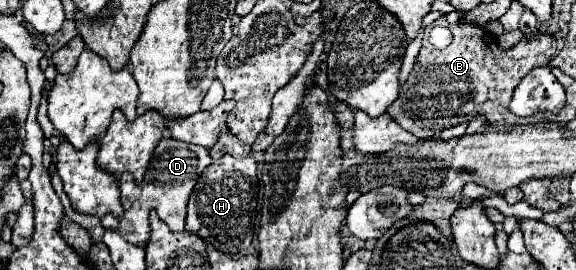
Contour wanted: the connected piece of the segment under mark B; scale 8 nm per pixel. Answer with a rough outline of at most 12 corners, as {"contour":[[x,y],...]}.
{"contour":[[469,23],[425,33],[389,115],[417,139],[483,115],[519,125],[513,91],[549,65],[555,37],[501,49]]}

